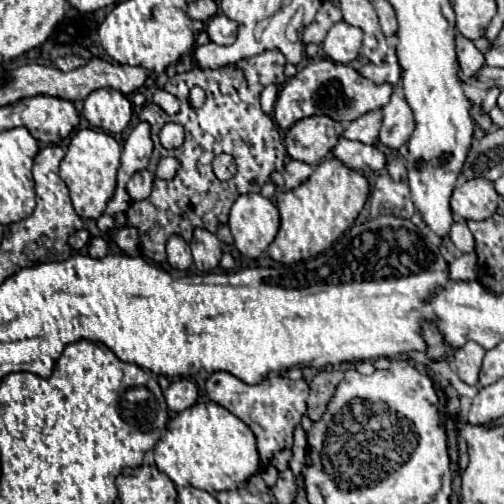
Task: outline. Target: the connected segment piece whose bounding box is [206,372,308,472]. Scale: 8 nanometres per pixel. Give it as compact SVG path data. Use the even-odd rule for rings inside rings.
M216 372L210 374L210 378L206 380L206 392L214 402L218 402L220 406L224 406L232 414L236 414L242 422L248 424L248 428L256 436L258 454L264 466L272 464L280 472L288 468L292 432L300 424L300 418L306 414L308 384L304 380L290 380L288 376L276 376L250 386L246 382L240 382L240 378L228 372Z

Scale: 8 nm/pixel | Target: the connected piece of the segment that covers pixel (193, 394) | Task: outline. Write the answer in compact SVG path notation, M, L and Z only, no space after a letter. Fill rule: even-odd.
M182 378L182 380L172 382L164 390L164 398L166 398L166 404L168 404L168 408L172 412L180 412L180 410L186 410L188 406L196 404L198 390L196 390L196 386L190 380Z

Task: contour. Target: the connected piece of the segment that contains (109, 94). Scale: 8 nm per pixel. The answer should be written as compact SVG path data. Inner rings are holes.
M100 88L84 100L82 114L92 126L116 134L128 126L132 118L132 104L122 92Z

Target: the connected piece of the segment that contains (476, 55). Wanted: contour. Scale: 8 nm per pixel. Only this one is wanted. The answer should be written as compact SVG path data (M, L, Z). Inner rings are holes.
M462 34L456 36L456 58L458 58L464 80L474 76L480 70L480 66L484 64L484 54L474 46L472 40L464 38Z

